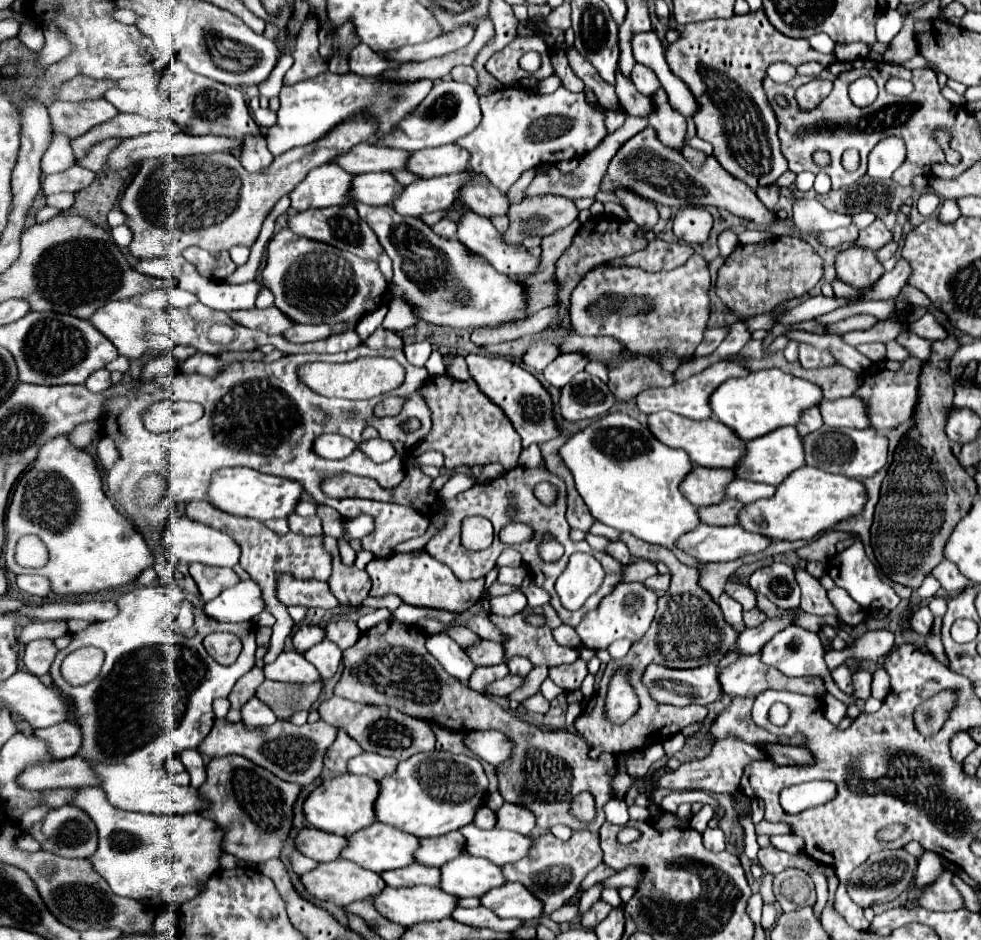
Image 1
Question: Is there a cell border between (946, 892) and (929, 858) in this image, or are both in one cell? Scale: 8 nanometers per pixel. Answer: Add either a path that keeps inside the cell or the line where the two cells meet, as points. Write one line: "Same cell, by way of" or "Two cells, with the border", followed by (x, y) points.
Two cells, with the border (920, 892), (923, 891), (925, 888), (928, 888), (931, 884), (936, 883), (937, 878), (939, 878), (939, 876), (946, 869)

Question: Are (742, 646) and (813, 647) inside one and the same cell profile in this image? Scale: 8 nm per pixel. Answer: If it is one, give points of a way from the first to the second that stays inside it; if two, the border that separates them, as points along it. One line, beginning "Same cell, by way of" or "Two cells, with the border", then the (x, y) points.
Two cells, with the border (760, 653), (761, 648), (764, 648), (765, 644), (774, 635), (777, 635), (777, 632), (788, 628), (792, 624)

